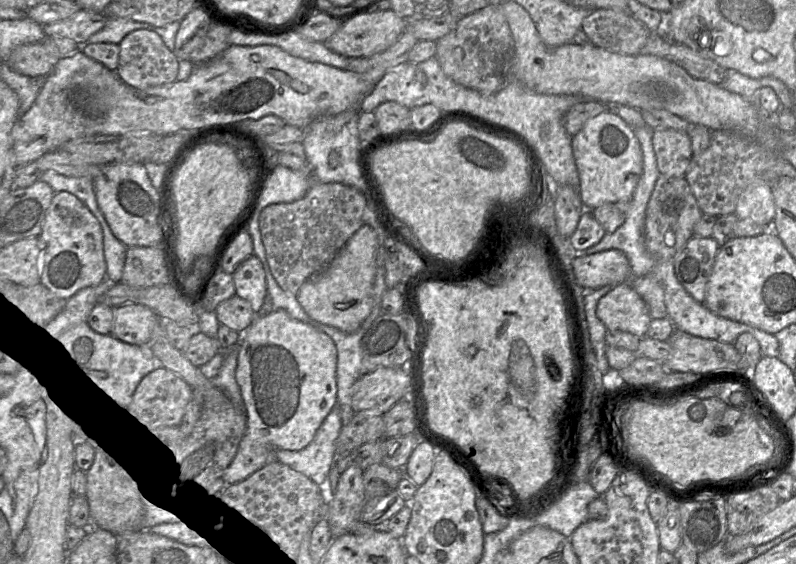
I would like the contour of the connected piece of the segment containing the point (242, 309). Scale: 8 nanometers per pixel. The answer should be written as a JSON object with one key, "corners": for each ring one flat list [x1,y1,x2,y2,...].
{"corners":[[233,295,222,301,215,310,219,324,243,335,255,320,255,313,251,305,244,299]]}

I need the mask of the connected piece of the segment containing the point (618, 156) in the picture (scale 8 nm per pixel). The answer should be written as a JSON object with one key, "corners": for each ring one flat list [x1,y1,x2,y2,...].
{"corners":[[607,110,589,119,572,137,572,152,579,175,579,194,587,208,630,202,643,171,643,155,632,128]]}

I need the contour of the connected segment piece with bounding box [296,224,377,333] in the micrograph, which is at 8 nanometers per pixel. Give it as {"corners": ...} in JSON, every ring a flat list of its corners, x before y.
{"corners":[[364,224,339,250,331,264,307,279,296,298,313,320,345,333,356,331,373,308,373,281,376,274,377,234]]}

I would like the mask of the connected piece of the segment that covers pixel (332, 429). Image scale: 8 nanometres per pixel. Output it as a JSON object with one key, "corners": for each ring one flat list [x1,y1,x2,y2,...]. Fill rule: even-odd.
{"corners":[[336,405,306,448,300,451,276,449,274,458,302,473,324,490,330,469,335,463,336,440,341,428,341,413]]}

